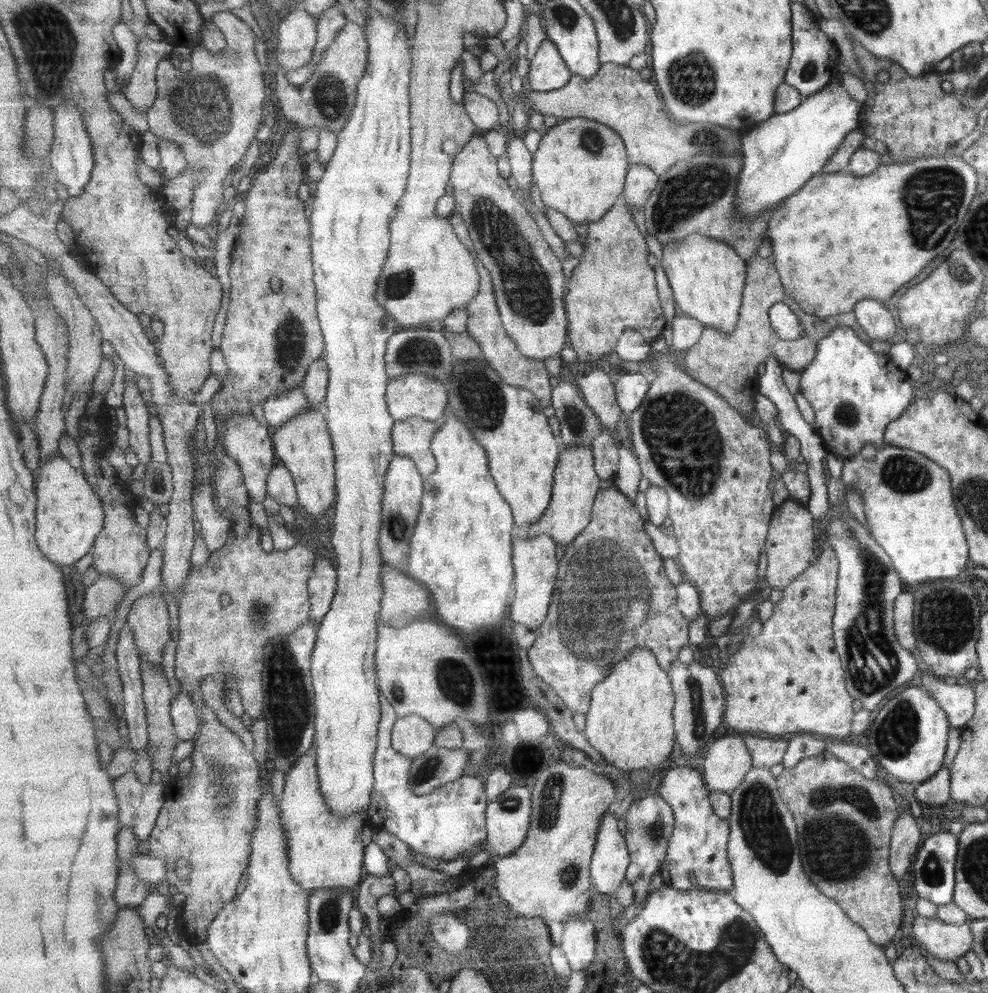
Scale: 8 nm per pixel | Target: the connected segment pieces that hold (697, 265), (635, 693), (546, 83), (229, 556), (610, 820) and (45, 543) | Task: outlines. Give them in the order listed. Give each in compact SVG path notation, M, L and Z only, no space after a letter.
M694 233L684 240L670 241L664 247L662 265L674 291L677 306L722 333L730 333L739 322L743 290L747 286L747 264L732 245L710 235Z
M648 646L636 647L626 660L614 665L612 673L594 689L592 708L587 716L586 735L603 754L606 762L625 771L662 766L677 742L675 706L677 696L671 674L660 664L658 655Z
M547 38L530 66L530 89L552 92L568 86L574 76L559 46Z
M238 517L229 520L234 528L232 538L224 548L214 551L207 568L194 568L192 576L179 600L180 642L177 647L176 675L183 692L192 691L203 696L201 681L211 674L232 676L238 682L245 712L252 720L265 717L266 694L263 687L263 670L267 666L266 650L276 637L288 637L298 633L312 618L311 578L314 576L319 556L312 547L296 545L290 550L269 553L262 545L262 529L250 519Z
M612 810L604 816L593 859L592 881L595 890L607 896L619 893L632 865L627 836L621 832L618 819Z
M62 454L50 458L38 469L39 496L38 532L36 536L42 551L60 566L77 565L95 548L106 524L106 510L102 498L96 495L85 470L72 466Z

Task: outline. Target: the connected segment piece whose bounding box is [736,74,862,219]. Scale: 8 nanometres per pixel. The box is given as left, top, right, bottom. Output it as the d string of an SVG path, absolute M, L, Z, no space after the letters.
M837 74L820 91L804 98L786 114L776 114L756 124L752 132L740 134L744 156L736 190L736 213L742 219L760 215L780 200L800 190L812 175L820 172L842 139L860 126L862 105L847 93Z

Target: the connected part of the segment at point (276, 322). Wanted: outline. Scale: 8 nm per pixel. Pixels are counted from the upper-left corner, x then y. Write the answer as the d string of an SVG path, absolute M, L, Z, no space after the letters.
M293 124L283 138L277 157L267 163L266 170L254 174L253 186L248 190L247 213L243 218L241 235L234 248L234 263L230 269L232 278L231 304L227 312L227 322L223 331L222 353L229 367L229 375L223 388L213 397L213 410L218 427L215 452L220 463L215 469L214 488L217 504L224 511L232 506L250 506L251 496L247 488L247 478L240 463L226 453L224 436L228 432L229 421L235 417L252 417L254 406L264 406L274 394L286 394L303 386L310 366L322 360L327 342L323 323L319 315L319 290L315 281L313 261L312 224L306 216L305 186L308 183L307 164L300 146L302 127Z

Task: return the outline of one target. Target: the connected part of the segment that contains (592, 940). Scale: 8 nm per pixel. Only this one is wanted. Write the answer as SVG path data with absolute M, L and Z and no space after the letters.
M589 918L570 919L561 947L569 959L571 969L585 971L596 960L596 926Z

